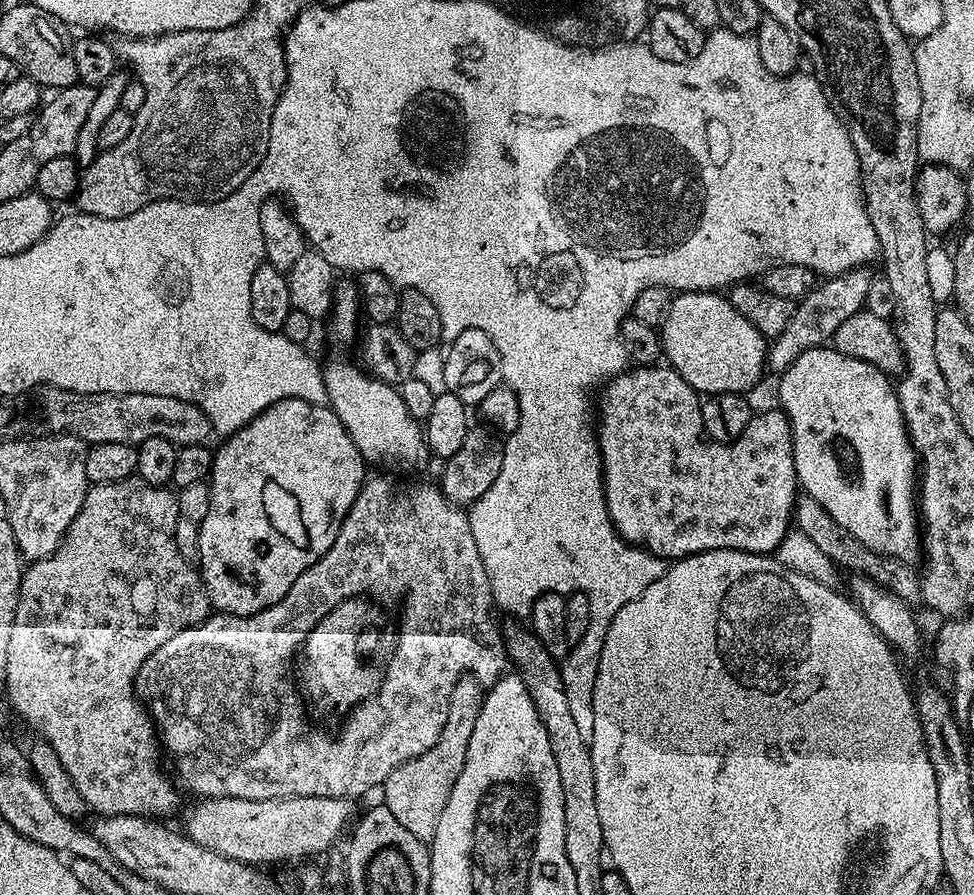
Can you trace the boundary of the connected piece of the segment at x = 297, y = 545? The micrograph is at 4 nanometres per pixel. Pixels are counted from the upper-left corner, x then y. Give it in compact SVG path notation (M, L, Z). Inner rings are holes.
M286 398L282 402L274 402L269 408L262 410L262 414L255 416L249 424L244 424L225 440L228 441L220 449L215 449L212 458L210 510L198 526L200 538L198 571L200 579L204 581L204 588L208 591L208 598L213 609L229 616L249 616L278 603L290 590L290 586L294 586L294 582L298 582L298 574L302 574L310 566L314 566L314 562L318 562L318 558L322 558L322 554L326 554L326 550L330 550L330 546L334 546L334 538L338 534L350 506L354 506L354 498L358 498L360 488L365 482L366 461L358 450L358 446L354 446L350 434L346 434L346 426L342 426L339 418L332 413L331 407L311 404L298 398Z

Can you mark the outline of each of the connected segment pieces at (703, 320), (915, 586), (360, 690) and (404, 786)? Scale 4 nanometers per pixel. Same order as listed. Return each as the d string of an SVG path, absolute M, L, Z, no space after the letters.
M712 290L673 295L659 335L663 359L697 394L744 394L766 373L769 341L753 324L746 322L738 310L734 310L727 295Z
M806 494L801 495L794 509L794 524L802 534L806 534L806 538L813 539L822 549L822 554L826 554L841 569L849 568L849 573L873 580L875 584L890 590L890 594L902 598L902 602L910 606L921 603L920 575L917 569L912 569L913 565L909 561L899 560L893 556L883 556L881 552L870 550L862 542L858 542L858 538L850 534L850 530L838 526L838 522L834 522L834 518L830 518L830 514L822 510L822 502L814 502L814 498Z
M357 598L354 600L344 600L338 606L334 606L334 610L330 610L322 616L319 622L312 627L310 634L304 640L304 646L298 653L298 664L300 660L300 688L308 695L307 703L317 708L320 712L341 712L341 714L347 714L352 711L356 705L363 702L363 700L369 700L371 696L375 696L376 692L380 689L381 682L384 681L384 670L386 667L386 661L390 655L390 644L384 641L384 616L382 613L381 605L373 602L368 598Z
M467 674L461 675L454 686L448 703L446 726L442 726L442 734L426 754L418 754L418 758L410 758L402 762L384 779L382 785L382 802L398 818L398 822L414 838L431 842L438 830L438 818L442 818L442 810L446 810L446 802L450 798L450 790L454 790L454 782L458 782L458 774L462 774L462 766L466 766L466 750L470 750L470 734L474 734L474 722L478 722L478 714L482 710L485 689Z

